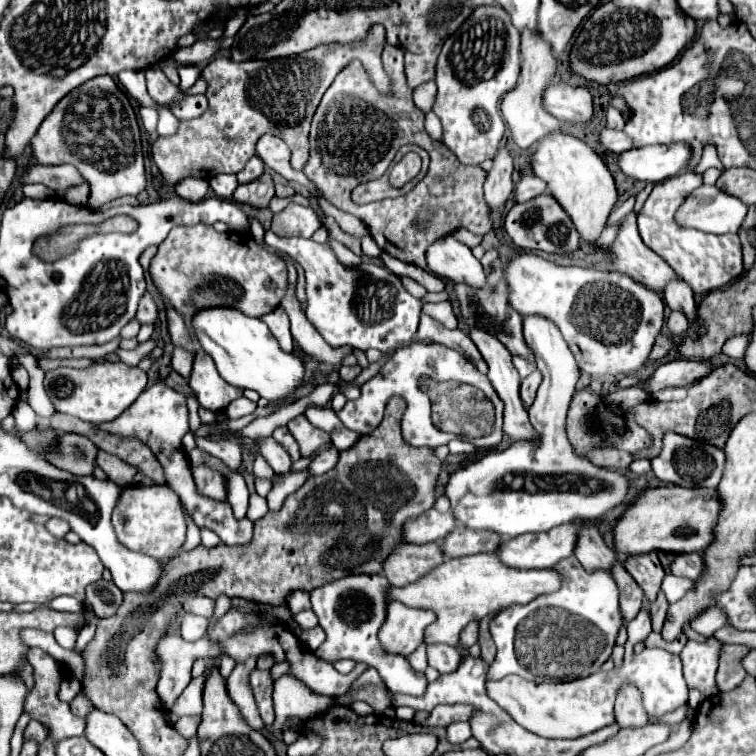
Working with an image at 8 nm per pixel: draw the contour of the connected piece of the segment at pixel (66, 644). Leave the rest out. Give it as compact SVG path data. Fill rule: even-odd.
M57 628L54 632L55 639L57 642L66 649L71 649L71 647L75 647L75 642L77 639L77 634L74 632L73 635L72 633L68 633L68 631L74 631L69 628ZM59 633L61 634L59 636Z

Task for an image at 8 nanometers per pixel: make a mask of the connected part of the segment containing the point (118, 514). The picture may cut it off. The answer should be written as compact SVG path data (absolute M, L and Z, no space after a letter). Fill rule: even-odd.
M131 485L117 501L117 507L113 509L113 527L119 535L119 541L133 549L143 551L145 555L157 557L157 559L171 559L177 549L185 543L185 513L179 501L179 495L167 485L149 485L149 487L137 487Z

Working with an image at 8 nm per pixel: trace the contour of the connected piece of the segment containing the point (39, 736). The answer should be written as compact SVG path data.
M29 721L29 723L27 723L27 727L25 727L25 731L23 731L23 741L33 739L33 741L41 743L45 737L47 737L47 729L45 729L43 725L39 725L37 721Z

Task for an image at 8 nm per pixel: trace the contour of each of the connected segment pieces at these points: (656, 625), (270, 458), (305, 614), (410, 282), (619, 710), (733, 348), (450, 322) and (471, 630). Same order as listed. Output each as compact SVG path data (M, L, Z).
M659 591L657 599L655 599L655 601L653 601L653 605L651 605L651 621L653 621L653 631L661 631L661 629L663 629L665 615L667 615L667 607L669 607L669 603L667 603L665 595Z
M273 437L259 439L259 451L265 457L265 461L275 469L275 473L289 473L291 471L293 461L291 461L289 453Z
M307 609L307 611L301 611L301 613L297 613L295 615L295 621L303 627L303 629L313 629L313 627L317 627L317 615L311 611L311 609Z
M400 277L400 279L405 289L407 289L407 291L409 291L414 297L420 299L427 293L426 289L413 279L408 277Z
M625 683L617 691L617 701L615 701L615 719L621 727L631 727L631 725L647 725L647 713L643 709L641 693L635 685Z
M737 335L737 337L731 337L725 345L723 345L723 353L727 357L733 357L733 359L743 359L743 351L747 349L747 337L745 335Z
M425 303L423 305L423 313L427 313L429 317L437 319L439 323L443 323L447 329L455 329L457 327L457 317L451 309L451 303Z
M473 621L461 631L461 643L465 647L471 647L473 643L477 643L477 635L479 635L479 621Z

